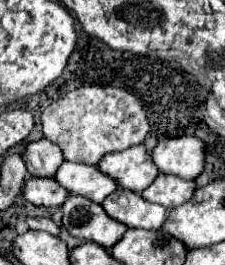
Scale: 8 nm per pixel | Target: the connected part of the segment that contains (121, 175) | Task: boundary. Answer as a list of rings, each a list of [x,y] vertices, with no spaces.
[[[134,145],[126,151],[110,153],[98,163],[98,167],[112,179],[118,179],[124,189],[134,193],[144,191],[160,173],[144,145]]]

